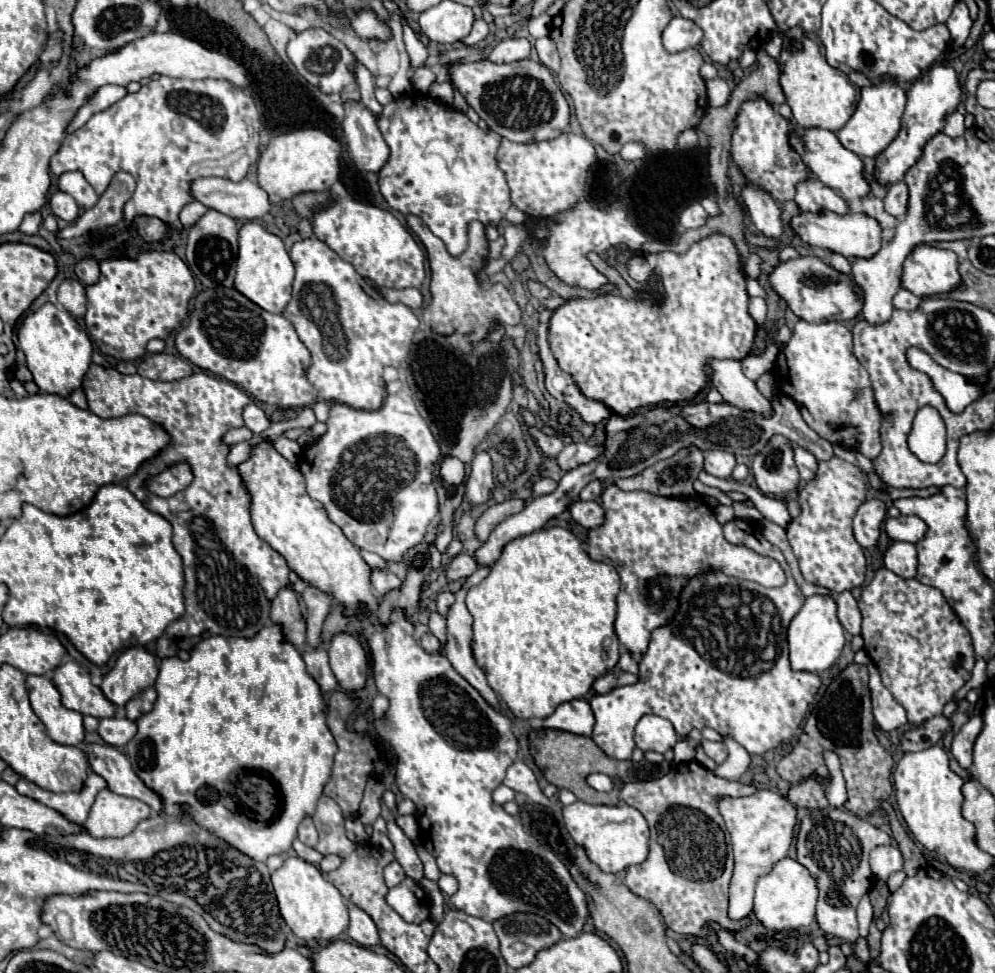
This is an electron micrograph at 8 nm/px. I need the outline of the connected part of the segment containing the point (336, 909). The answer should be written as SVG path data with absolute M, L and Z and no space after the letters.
M298 856L286 858L284 864L272 872L272 886L276 892L278 908L284 922L290 926L290 930L298 938L316 940L316 942L332 942L340 932L346 930L348 926L346 900L314 864Z

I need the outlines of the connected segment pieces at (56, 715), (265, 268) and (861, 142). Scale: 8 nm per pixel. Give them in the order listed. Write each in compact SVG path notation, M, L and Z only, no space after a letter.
M28 676L26 688L36 716L44 722L48 736L58 744L78 746L84 740L82 714L62 706L60 692L50 676Z
M250 222L244 224L240 228L240 252L238 252L238 272L234 288L260 308L272 314L282 314L284 306L290 300L292 280L294 280L294 264L284 248L284 242L278 236L266 232L260 224L250 224Z
M892 80L878 82L872 88L862 88L862 98L856 106L856 112L836 132L840 144L846 150L858 154L860 158L878 156L892 142L892 138L898 134L900 120L902 120L902 114L904 114L904 106L906 106L906 92Z

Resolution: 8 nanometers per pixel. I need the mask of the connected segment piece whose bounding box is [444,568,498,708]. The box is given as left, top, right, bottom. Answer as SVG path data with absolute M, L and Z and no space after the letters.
M480 568L480 570L476 570L472 576L468 576L466 580L464 580L464 584L462 584L462 588L456 592L456 602L450 606L450 610L448 610L448 616L446 616L446 646L444 646L444 652L446 652L446 658L450 660L450 664L454 666L454 670L460 674L460 676L464 676L492 706L496 706L498 708L498 698L496 698L496 694L494 694L494 690L488 686L488 682L486 682L486 676L484 676L484 672L476 666L476 662L474 662L474 656L472 656L472 616L470 616L470 612L468 612L468 608L466 608L466 604L464 604L464 596L466 596L466 592L474 586L474 584L480 584L484 578L486 578L486 574L488 574L488 570L490 568Z

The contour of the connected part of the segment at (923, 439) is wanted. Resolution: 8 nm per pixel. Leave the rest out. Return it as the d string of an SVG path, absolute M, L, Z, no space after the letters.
M918 408L914 416L914 428L908 436L908 448L922 462L934 464L942 460L946 452L946 430L936 408Z

